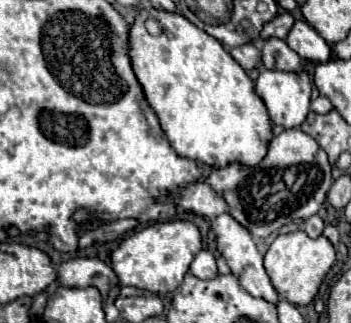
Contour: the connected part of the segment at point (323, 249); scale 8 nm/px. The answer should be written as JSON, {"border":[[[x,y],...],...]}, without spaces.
{"border":[[[305,231],[279,235],[265,253],[265,269],[273,287],[279,293],[279,299],[285,299],[293,305],[309,305],[313,301],[323,277],[327,275],[333,263],[335,263],[335,249],[329,243],[329,239],[323,235],[311,239]]]}

